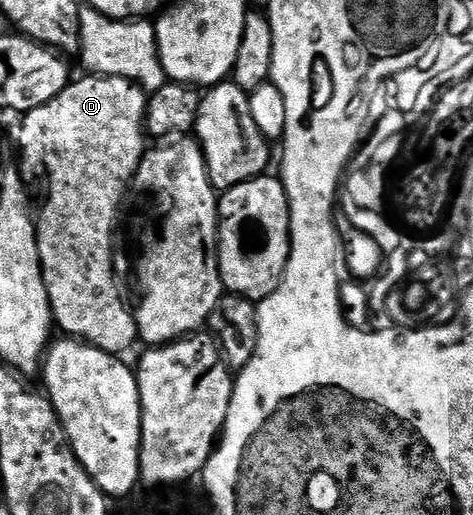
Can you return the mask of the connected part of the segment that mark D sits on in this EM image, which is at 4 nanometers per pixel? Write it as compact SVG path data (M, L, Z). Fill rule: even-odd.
M84 77L80 82L79 79L72 81L61 93L53 96L49 104L41 104L41 108L33 108L22 115L19 146L25 157L32 158L51 173L43 211L37 214L35 238L39 241L39 263L43 269L45 288L49 292L54 325L58 329L60 326L64 335L78 338L110 354L123 356L137 342L139 329L134 314L127 307L127 299L117 277L113 250L111 254L111 237L115 234L115 221L121 218L121 207L128 197L127 186L129 190L145 153L143 138L149 94L129 79Z

